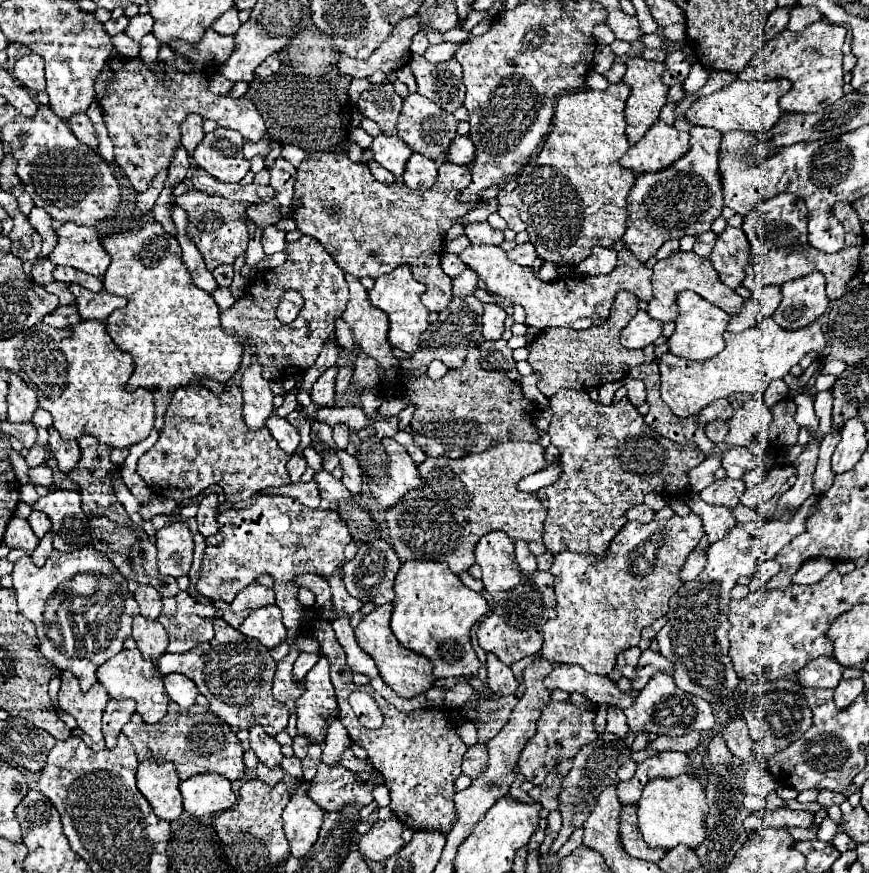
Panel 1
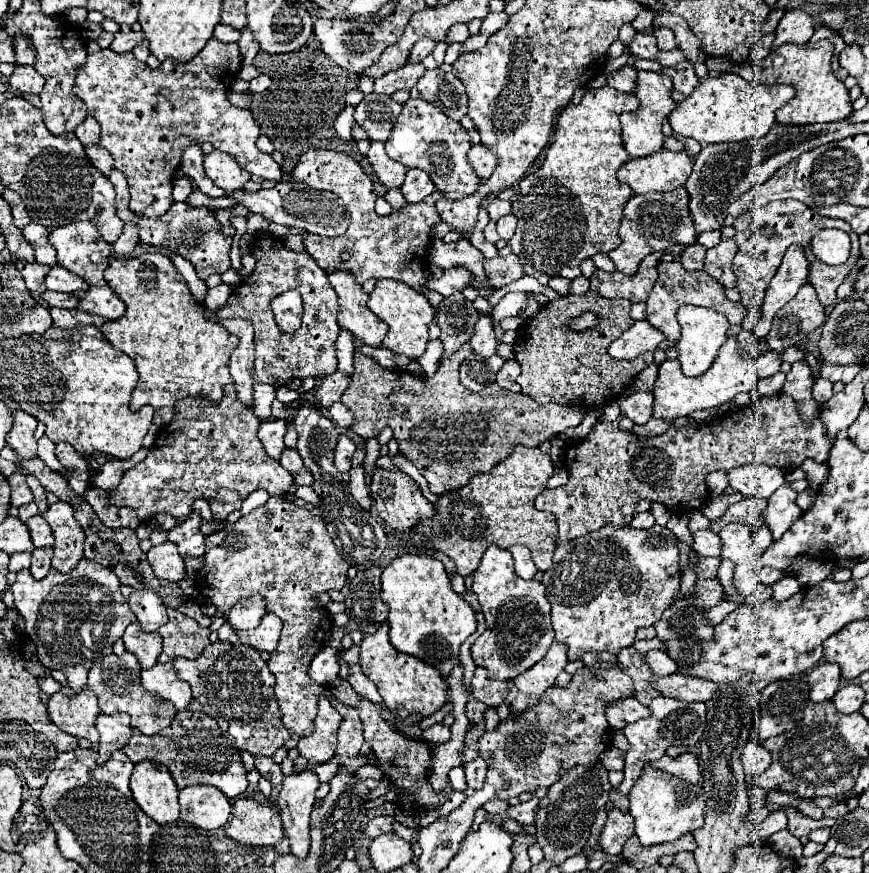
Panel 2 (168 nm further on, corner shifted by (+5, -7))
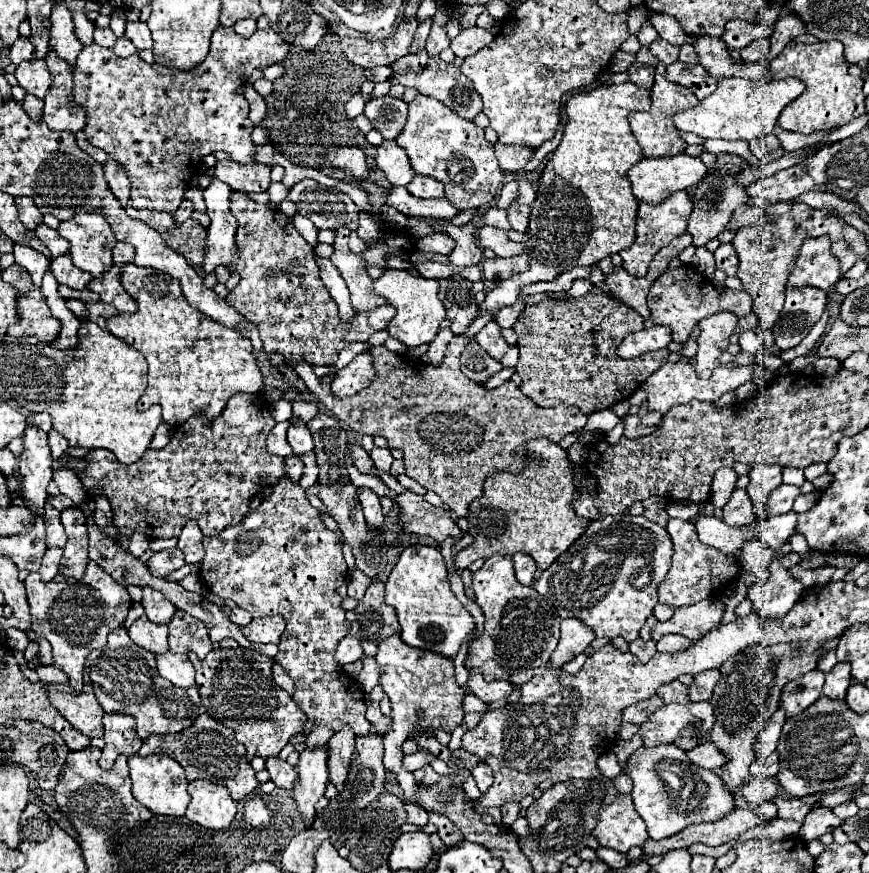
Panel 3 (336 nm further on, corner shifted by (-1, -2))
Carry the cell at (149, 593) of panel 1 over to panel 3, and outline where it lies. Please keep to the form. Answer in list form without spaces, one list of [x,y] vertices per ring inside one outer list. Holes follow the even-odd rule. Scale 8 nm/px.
[[[143,588],[141,604],[145,608],[145,616],[155,624],[169,624],[169,620],[177,610],[161,592],[153,588]]]

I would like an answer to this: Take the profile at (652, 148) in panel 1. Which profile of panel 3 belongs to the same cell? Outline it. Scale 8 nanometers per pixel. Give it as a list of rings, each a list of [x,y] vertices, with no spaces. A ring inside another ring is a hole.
[[[677,154],[677,156],[661,156],[661,158],[641,158],[629,172],[629,180],[633,184],[633,194],[641,202],[663,202],[663,198],[671,196],[677,190],[685,190],[693,184],[697,184],[707,174],[707,168],[703,162],[695,156]]]

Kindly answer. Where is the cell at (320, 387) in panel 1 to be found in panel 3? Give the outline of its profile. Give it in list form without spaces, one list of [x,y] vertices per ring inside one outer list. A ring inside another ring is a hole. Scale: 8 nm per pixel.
[[[363,352],[349,366],[335,374],[331,382],[331,392],[335,398],[357,394],[359,390],[363,390],[363,386],[367,386],[367,382],[371,382],[371,378],[375,378],[371,368],[371,354]]]

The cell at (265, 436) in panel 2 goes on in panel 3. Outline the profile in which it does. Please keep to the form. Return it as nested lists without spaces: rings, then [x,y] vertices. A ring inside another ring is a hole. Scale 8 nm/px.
[[[277,422],[277,424],[273,426],[273,430],[269,432],[267,450],[269,450],[271,454],[283,456],[283,458],[287,458],[287,456],[293,454],[291,446],[289,446],[289,442],[287,442],[287,430],[289,430],[289,426],[291,426],[289,422]]]

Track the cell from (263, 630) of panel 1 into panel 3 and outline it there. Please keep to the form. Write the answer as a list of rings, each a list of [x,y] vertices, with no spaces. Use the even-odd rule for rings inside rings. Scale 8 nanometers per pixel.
[[[283,616],[255,618],[255,620],[249,622],[249,626],[241,628],[241,632],[247,640],[261,642],[261,644],[279,644],[279,638],[281,638],[283,630],[285,630]]]

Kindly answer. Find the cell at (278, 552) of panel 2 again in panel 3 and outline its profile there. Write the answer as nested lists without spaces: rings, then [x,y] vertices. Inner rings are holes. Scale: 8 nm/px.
[[[287,476],[281,478],[275,488],[273,488],[273,494],[267,496],[257,510],[251,510],[245,514],[245,518],[241,520],[241,524],[237,526],[227,526],[223,532],[219,532],[217,536],[211,536],[211,538],[203,538],[203,546],[205,546],[205,558],[201,560],[201,576],[205,580],[205,584],[209,586],[209,590],[213,594],[217,594],[219,598],[223,600],[233,600],[239,608],[245,608],[249,610],[253,616],[271,616],[271,614],[281,614],[285,620],[287,620],[287,628],[281,636],[281,642],[279,642],[279,654],[275,656],[275,662],[291,676],[293,684],[295,684],[295,694],[293,694],[293,700],[297,702],[297,706],[307,714],[307,718],[315,724],[315,726],[327,726],[331,730],[339,730],[343,724],[349,724],[353,728],[353,732],[357,736],[365,736],[369,734],[371,730],[371,722],[365,718],[365,698],[363,698],[363,692],[361,692],[361,686],[353,680],[353,678],[347,678],[347,674],[343,672],[343,668],[335,662],[335,646],[339,644],[341,638],[347,636],[347,630],[349,630],[349,620],[345,618],[345,610],[341,608],[341,596],[337,594],[337,588],[345,582],[347,578],[347,564],[345,564],[345,558],[343,558],[343,540],[339,538],[337,532],[329,530],[323,520],[319,518],[319,510],[313,508],[307,500],[307,494],[301,486],[293,484]]]

